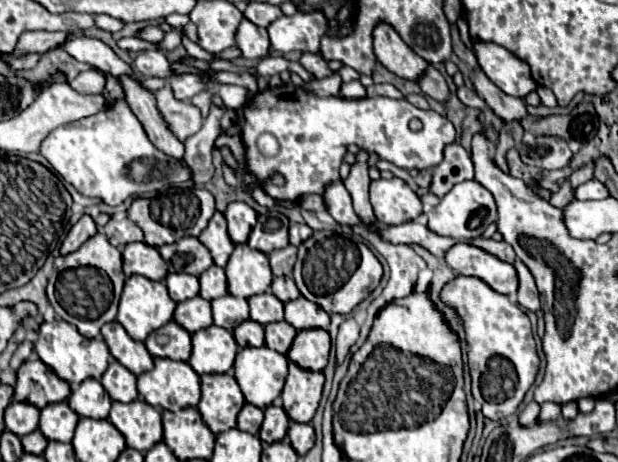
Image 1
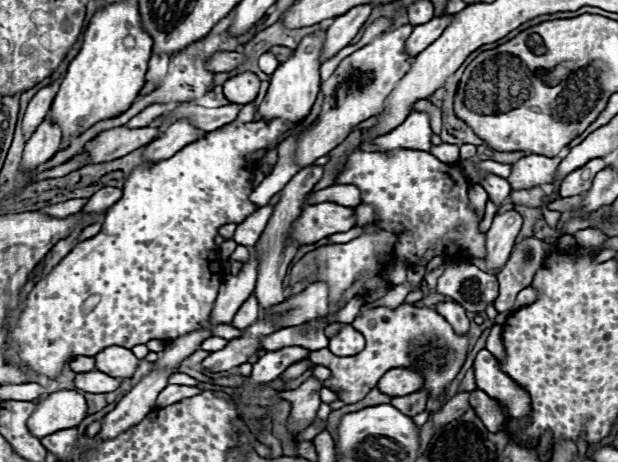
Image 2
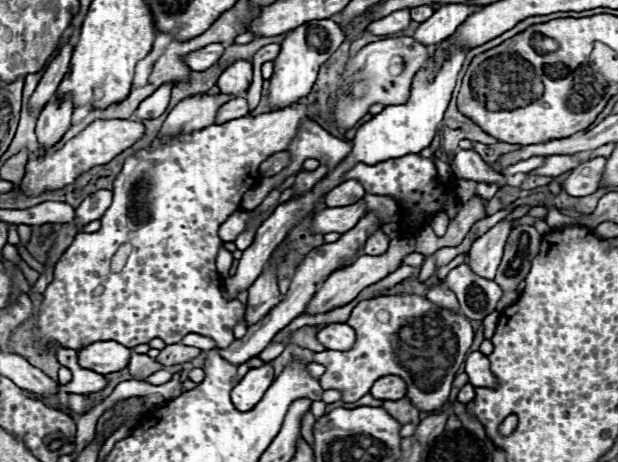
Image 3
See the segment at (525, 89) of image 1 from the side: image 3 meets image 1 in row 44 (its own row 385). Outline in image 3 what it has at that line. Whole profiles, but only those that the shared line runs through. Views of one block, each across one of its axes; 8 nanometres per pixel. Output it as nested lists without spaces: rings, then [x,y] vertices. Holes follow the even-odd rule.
[[[472,352],[466,358],[466,374],[474,388],[496,388],[498,380],[490,372],[490,360],[482,352]]]

